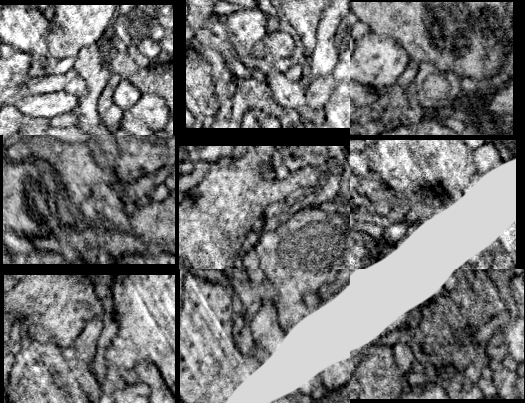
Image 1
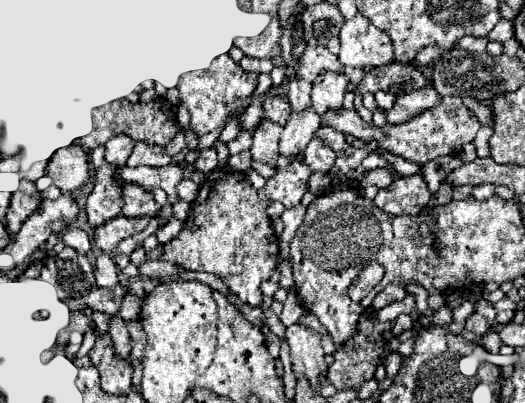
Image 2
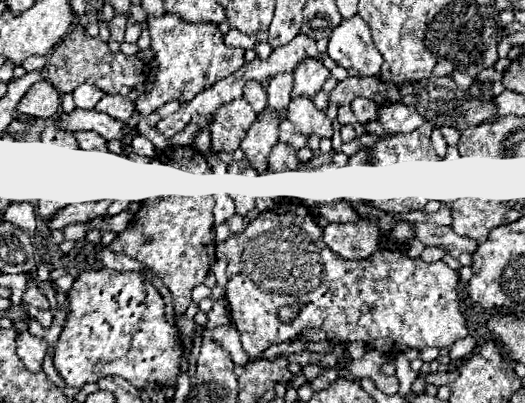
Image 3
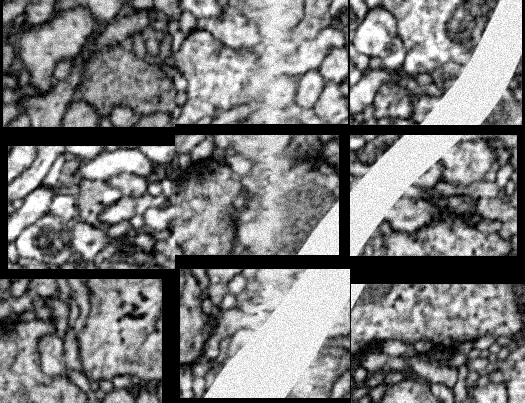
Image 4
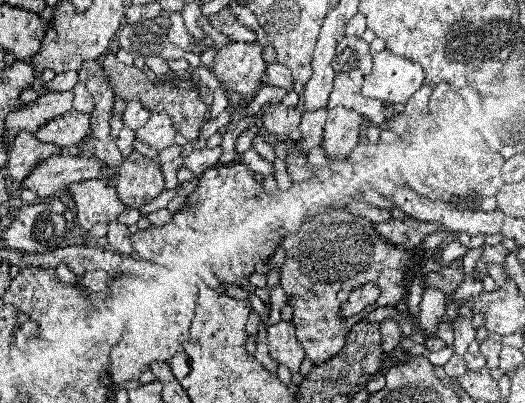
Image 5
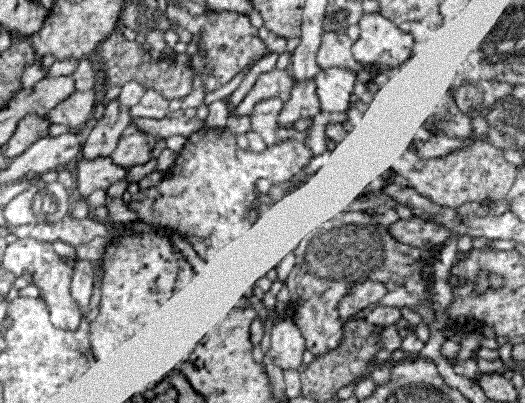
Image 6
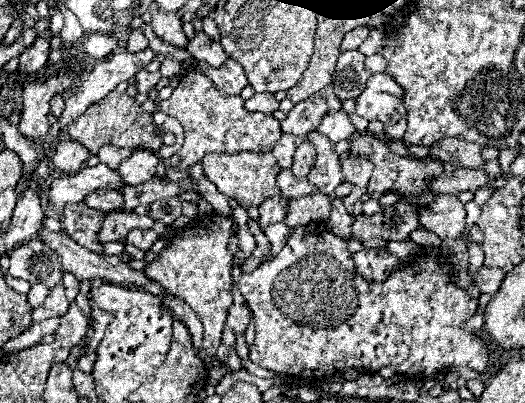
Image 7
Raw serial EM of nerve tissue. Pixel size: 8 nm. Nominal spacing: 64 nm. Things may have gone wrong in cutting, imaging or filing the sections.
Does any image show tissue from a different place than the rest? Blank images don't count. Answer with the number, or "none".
none

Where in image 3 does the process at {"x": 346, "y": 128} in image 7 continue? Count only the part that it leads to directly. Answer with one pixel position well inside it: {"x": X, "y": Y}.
{"x": 308, "y": 81}

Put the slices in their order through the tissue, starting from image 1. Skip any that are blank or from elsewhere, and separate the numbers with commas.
1, 5, 6, 2, 3, 4, 7

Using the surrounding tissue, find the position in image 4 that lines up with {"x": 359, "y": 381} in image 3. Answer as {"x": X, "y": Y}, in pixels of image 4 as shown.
{"x": 421, "y": 379}

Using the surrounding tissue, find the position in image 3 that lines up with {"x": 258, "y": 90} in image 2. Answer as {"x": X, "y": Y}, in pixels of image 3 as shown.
{"x": 240, "y": 68}

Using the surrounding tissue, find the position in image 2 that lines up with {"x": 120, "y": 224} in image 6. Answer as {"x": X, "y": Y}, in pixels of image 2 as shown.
{"x": 150, "y": 280}

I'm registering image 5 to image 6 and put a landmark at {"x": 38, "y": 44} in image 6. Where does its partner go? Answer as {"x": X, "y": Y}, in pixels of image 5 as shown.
{"x": 33, "y": 61}

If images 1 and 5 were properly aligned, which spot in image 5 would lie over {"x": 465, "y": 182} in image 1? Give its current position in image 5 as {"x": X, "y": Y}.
{"x": 499, "y": 193}

